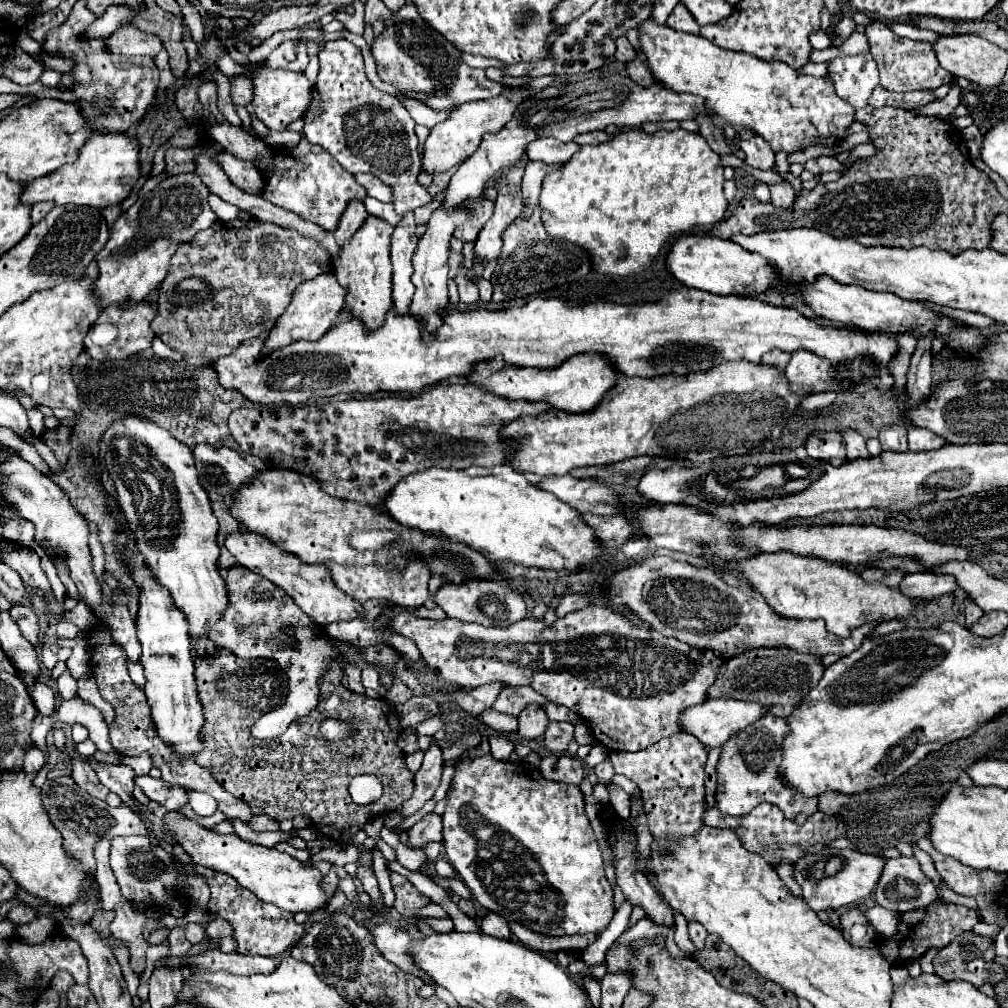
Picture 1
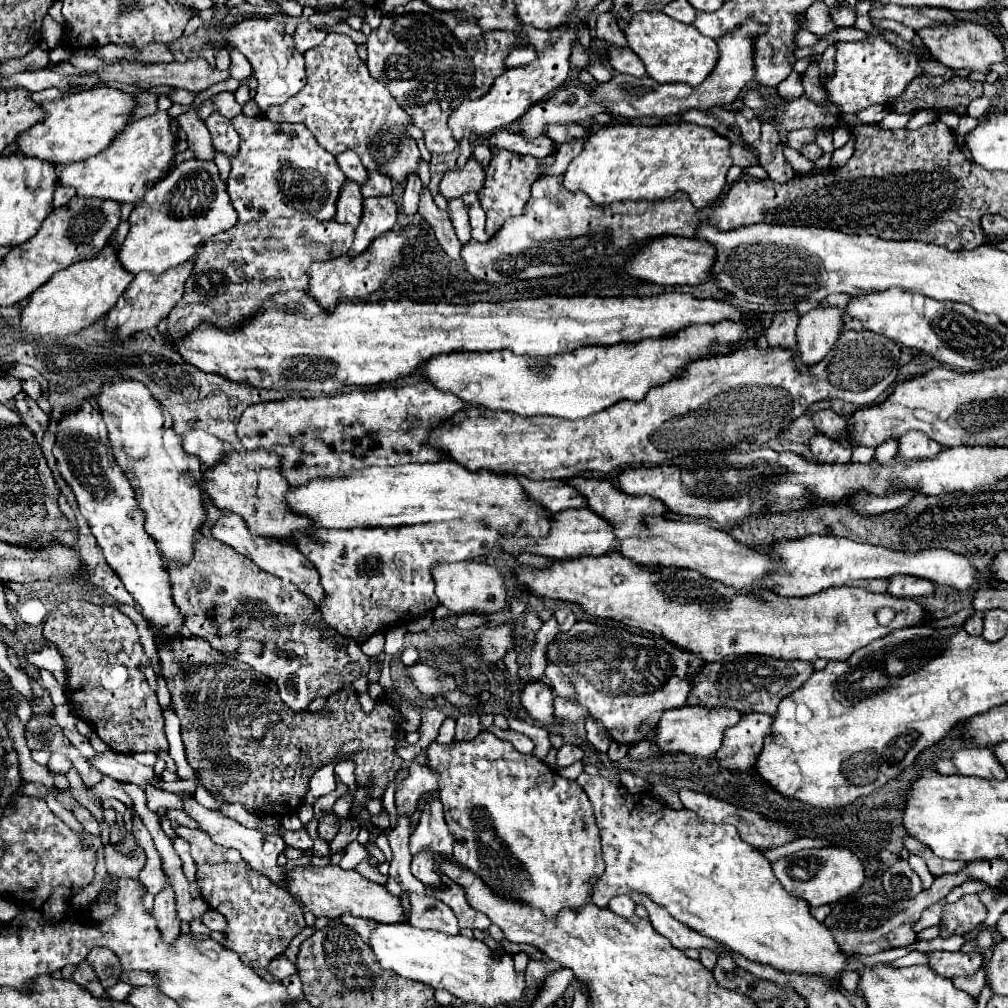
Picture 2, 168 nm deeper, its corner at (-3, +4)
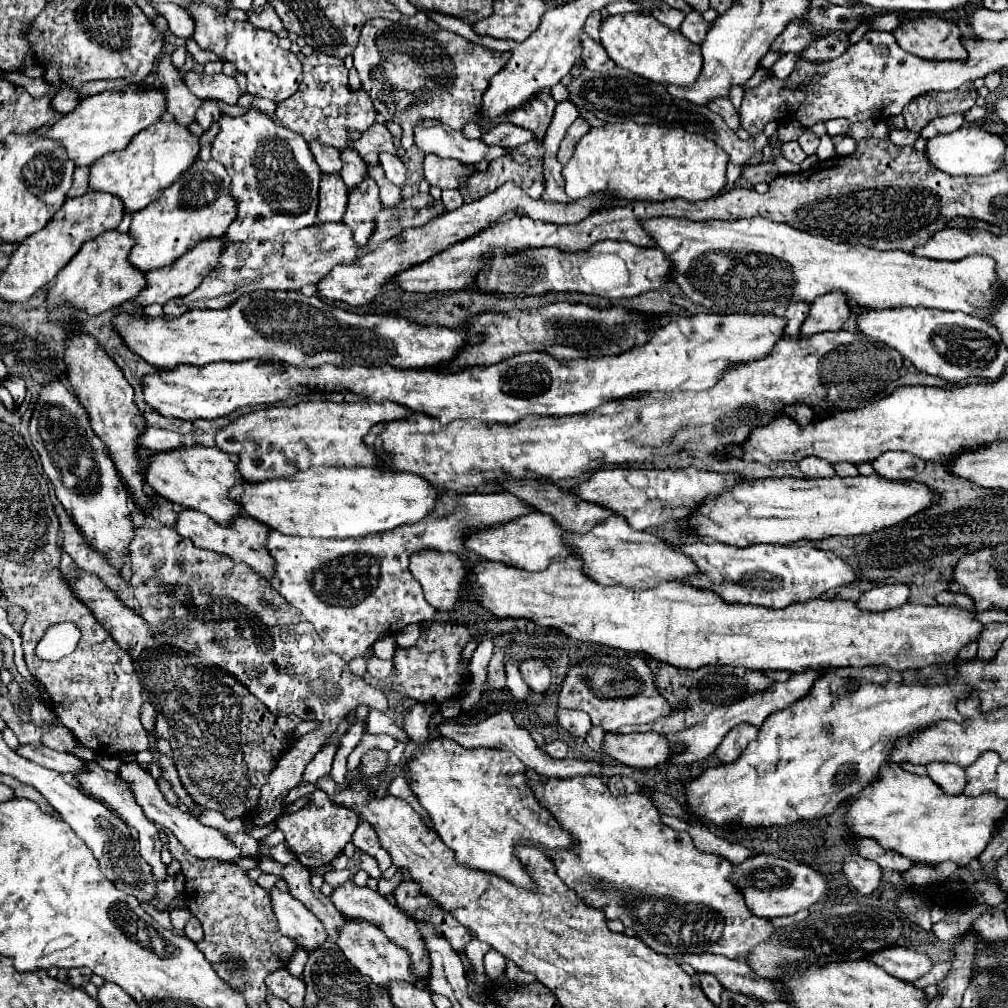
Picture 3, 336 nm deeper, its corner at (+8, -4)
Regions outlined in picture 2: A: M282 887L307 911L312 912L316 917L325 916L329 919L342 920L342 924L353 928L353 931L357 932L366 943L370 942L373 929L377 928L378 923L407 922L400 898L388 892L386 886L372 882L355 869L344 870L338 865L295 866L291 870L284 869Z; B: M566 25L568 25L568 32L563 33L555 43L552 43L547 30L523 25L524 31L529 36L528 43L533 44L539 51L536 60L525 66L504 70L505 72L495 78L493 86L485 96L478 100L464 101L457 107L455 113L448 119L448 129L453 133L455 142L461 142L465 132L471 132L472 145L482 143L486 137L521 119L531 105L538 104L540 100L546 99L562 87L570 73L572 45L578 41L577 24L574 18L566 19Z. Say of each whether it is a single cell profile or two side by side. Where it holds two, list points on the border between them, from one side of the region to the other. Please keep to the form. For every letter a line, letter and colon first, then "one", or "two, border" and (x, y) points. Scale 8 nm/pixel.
A: two, border (340, 918), (345, 912), (349, 912), (352, 915), (373, 919), (378, 922)
B: one

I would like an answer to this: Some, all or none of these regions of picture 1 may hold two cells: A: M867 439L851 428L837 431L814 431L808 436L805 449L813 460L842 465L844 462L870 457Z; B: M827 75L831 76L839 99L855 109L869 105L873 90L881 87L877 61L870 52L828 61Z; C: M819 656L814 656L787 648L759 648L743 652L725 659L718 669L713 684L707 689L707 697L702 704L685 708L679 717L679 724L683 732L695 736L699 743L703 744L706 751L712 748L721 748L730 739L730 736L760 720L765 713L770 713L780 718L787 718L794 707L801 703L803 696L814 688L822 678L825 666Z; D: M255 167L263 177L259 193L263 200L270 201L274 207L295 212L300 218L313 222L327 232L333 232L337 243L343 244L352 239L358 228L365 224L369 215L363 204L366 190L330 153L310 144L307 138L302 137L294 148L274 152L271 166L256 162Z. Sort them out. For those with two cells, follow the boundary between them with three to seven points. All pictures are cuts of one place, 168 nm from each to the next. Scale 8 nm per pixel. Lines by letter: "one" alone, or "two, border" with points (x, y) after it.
A: two, border (838, 430), (842, 443), (845, 446), (847, 460)
B: one
C: two, border (706, 697), (725, 697), (757, 702), (764, 708), (765, 712)
D: two, border (362, 201), (354, 199), (343, 209), (333, 231)

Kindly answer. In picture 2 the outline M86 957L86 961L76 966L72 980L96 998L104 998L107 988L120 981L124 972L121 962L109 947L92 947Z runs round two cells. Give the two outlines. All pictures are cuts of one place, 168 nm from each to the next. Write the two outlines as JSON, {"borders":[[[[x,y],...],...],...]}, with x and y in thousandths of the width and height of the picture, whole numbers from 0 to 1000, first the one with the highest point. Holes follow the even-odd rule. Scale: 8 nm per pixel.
{"borders":[[[[91,939],[85,948],[86,956],[92,960],[102,981],[110,980],[118,975],[122,959],[116,946],[108,939]]],[[[86,953],[80,954],[80,956],[75,958],[71,972],[73,972],[74,975],[80,976],[81,980],[85,980],[87,984],[95,988],[95,990],[103,990],[106,988],[105,982],[100,978],[92,960],[86,956]]]]}

